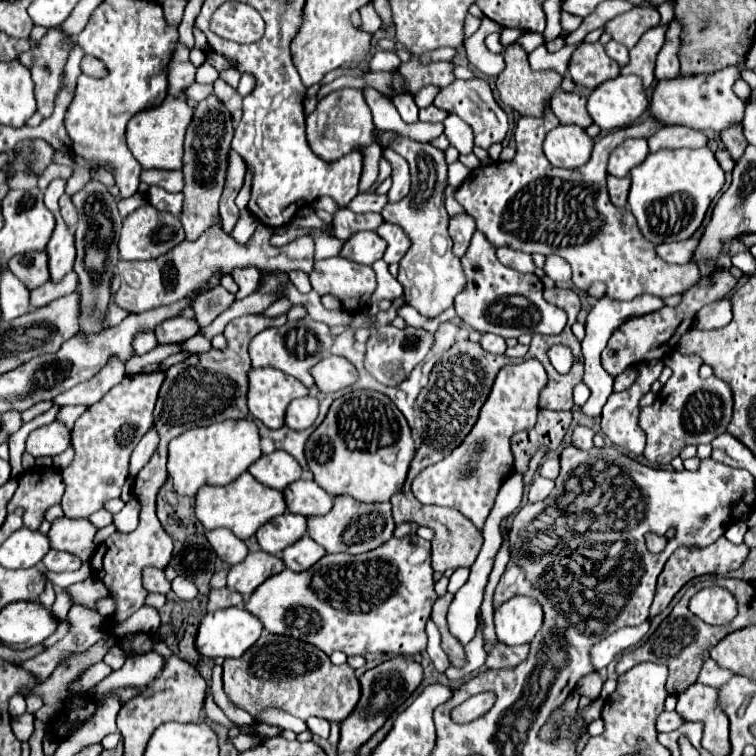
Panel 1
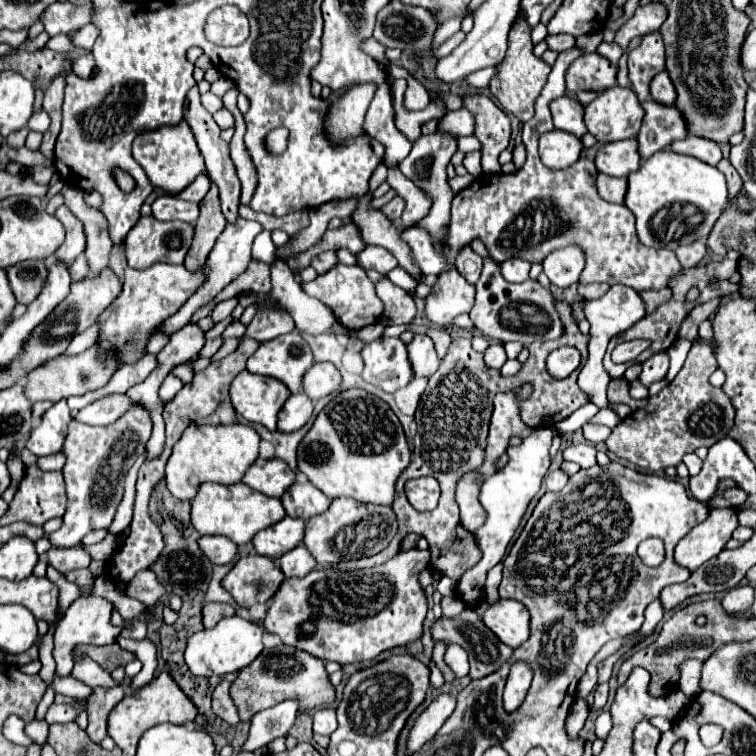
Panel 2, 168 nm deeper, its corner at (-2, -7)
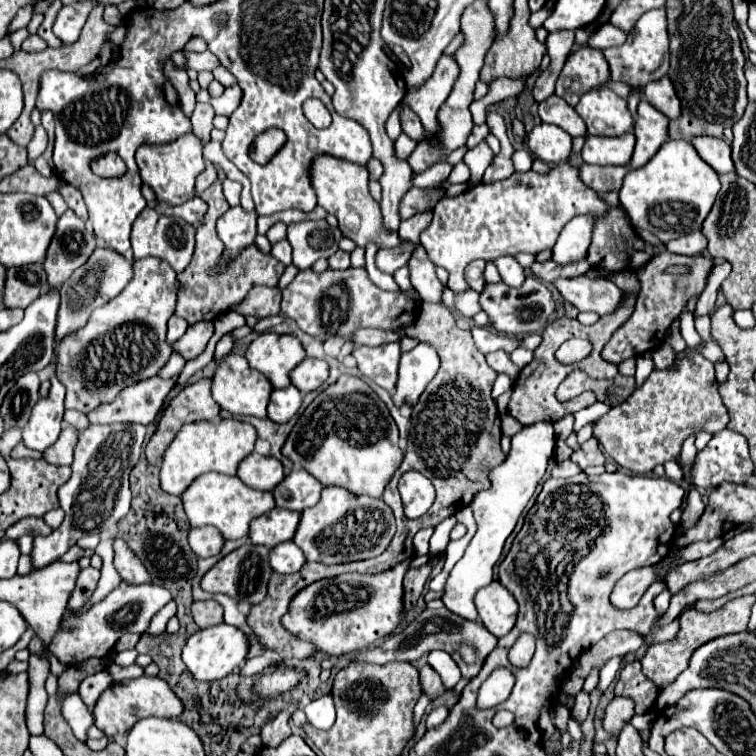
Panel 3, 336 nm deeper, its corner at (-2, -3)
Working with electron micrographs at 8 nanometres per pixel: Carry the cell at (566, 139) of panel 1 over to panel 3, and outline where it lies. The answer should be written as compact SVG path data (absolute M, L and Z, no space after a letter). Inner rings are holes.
M536 125L528 133L528 149L546 163L562 163L572 151L572 137L556 125Z

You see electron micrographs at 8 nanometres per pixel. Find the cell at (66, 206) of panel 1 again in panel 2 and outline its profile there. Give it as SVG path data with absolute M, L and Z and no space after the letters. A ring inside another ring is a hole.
M66 205L58 207L56 213L54 213L54 217L66 229L66 239L58 247L58 251L54 253L54 257L58 261L64 261L66 265L70 265L84 251L84 229L82 229L82 223L72 215L72 211Z

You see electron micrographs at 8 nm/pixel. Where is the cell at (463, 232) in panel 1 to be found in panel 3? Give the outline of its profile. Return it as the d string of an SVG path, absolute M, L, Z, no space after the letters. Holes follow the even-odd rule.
M476 259L476 261L472 261L472 263L468 263L466 265L466 269L464 269L464 279L466 279L466 283L474 289L474 291L482 291L484 289L484 267L486 267L486 261L484 259Z

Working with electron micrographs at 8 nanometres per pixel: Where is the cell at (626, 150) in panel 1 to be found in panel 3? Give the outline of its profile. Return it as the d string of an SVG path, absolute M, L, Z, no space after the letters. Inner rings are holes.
M588 135L582 147L584 163L594 165L628 165L628 159L634 151L634 135L620 135L620 137L596 137Z

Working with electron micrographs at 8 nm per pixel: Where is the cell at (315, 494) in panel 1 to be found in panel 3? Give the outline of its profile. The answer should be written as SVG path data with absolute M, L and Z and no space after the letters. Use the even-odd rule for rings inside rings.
M294 469L290 475L282 479L282 483L278 483L272 489L272 495L274 495L276 507L284 507L300 513L302 509L318 503L320 491L322 491L322 485L318 479L314 479L304 469Z

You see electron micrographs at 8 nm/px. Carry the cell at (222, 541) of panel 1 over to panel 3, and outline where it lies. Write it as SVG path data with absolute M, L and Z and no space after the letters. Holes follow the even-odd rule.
M196 527L188 531L188 543L198 557L212 557L220 553L224 537L216 527Z

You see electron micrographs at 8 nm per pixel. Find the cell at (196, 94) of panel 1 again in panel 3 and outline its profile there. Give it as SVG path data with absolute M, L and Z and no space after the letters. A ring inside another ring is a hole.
M232 85L226 87L220 97L212 99L212 107L216 115L230 115L240 105L240 99L242 99L242 90L238 85Z

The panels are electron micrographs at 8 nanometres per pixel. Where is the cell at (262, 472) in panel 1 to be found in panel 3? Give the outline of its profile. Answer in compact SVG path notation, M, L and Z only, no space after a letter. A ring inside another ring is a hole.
M250 453L238 465L236 475L252 489L272 491L284 479L284 469L282 463L274 457L262 457L258 453Z

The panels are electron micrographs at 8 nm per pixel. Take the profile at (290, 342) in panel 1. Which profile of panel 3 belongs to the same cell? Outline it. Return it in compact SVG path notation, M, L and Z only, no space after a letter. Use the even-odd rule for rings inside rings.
M260 333L246 349L246 359L252 369L268 377L274 389L290 385L288 373L306 357L300 341L292 335Z

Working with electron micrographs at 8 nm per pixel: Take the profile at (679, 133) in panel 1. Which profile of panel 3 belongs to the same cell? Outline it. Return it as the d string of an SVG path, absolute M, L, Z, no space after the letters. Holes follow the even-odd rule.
M694 137L692 139L692 145L698 151L698 155L716 173L734 171L734 163L732 163L732 157L730 157L730 145L724 139L716 139L716 137Z

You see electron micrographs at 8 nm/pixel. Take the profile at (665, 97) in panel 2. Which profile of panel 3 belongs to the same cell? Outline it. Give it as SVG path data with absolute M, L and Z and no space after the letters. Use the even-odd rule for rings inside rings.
M664 77L656 83L648 83L644 87L644 97L654 109L664 113L668 119L680 117L680 99L678 99L678 95L672 87L672 81L668 77Z

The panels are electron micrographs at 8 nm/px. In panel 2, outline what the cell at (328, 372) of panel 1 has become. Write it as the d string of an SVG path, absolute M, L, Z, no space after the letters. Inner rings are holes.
M314 363L302 379L302 389L312 401L318 401L320 397L336 393L340 383L342 375L334 363Z

